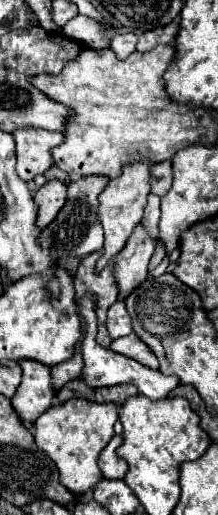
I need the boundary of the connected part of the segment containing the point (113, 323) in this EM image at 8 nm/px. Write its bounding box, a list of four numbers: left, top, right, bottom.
[107,300,133,340]

